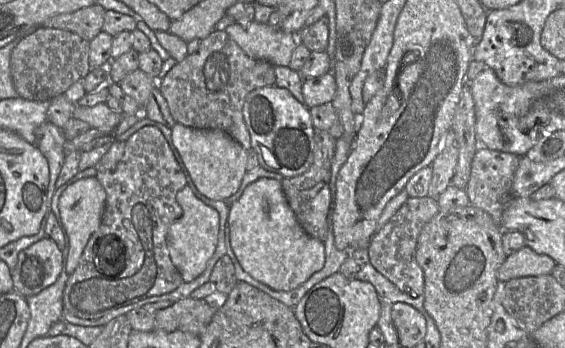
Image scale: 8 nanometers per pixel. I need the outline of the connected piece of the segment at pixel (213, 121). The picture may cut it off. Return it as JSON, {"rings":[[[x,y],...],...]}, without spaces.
{"rings":[[[214,30],[200,41],[195,53],[188,54],[183,61],[177,62],[163,79],[158,77],[153,77],[153,79],[154,88],[158,88],[166,99],[176,123],[191,128],[223,130],[241,144],[246,151],[249,151],[252,146],[243,117],[245,99],[255,89],[274,86],[276,75],[271,63],[249,57],[225,31]]]}

